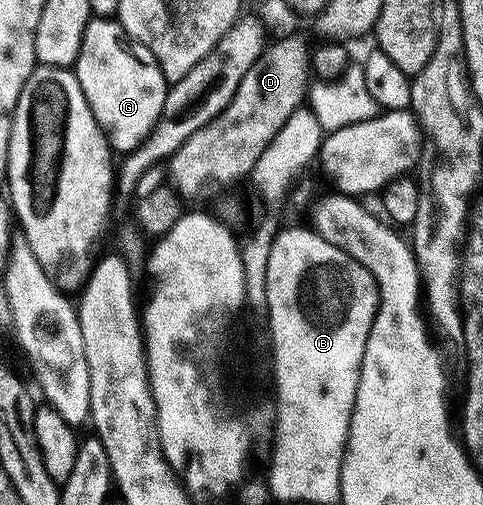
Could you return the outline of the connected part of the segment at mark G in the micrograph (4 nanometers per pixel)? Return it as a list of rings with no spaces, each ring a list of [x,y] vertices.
[[[113,18],[90,19],[83,34],[81,52],[75,65],[77,81],[105,133],[114,153],[134,152],[151,134],[160,118],[167,91],[165,75],[157,60],[139,41],[133,40]]]

